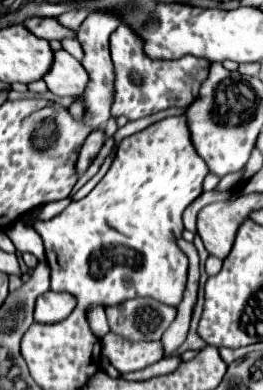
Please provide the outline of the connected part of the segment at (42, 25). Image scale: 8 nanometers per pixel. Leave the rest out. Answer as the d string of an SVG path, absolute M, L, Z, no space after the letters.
M31 17L31 21L23 21L23 25L33 35L37 35L45 41L51 41L51 39L61 41L63 37L75 37L75 33L71 33L69 29L63 29L57 19L49 19L49 17Z

